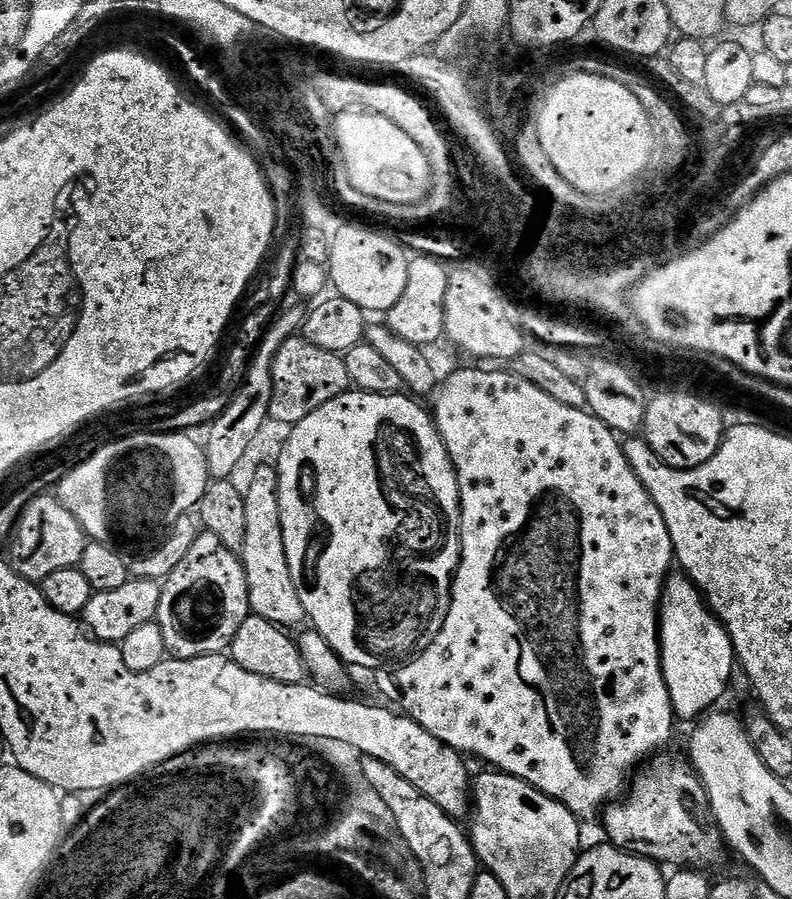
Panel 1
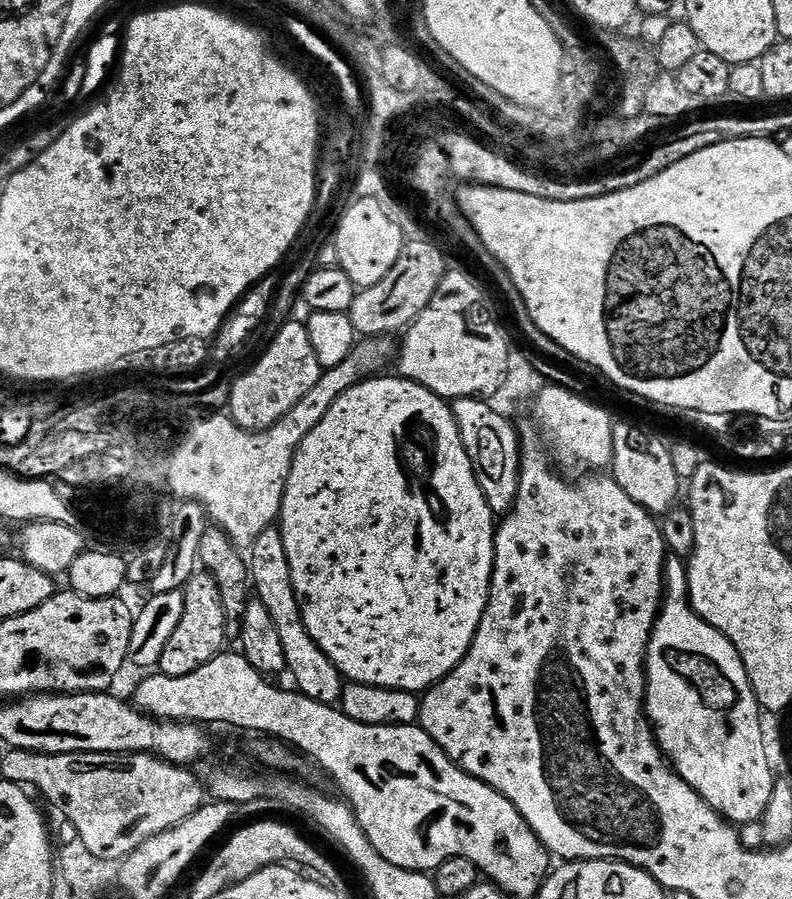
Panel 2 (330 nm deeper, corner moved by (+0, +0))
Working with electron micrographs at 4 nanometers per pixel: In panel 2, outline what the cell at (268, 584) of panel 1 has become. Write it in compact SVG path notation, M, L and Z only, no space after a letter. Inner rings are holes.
M273 526L262 530L258 538L253 542L250 549L250 580L254 585L254 596L264 603L264 608L270 624L276 628L282 648L285 651L285 662L287 664L287 675L292 675L295 691L301 692L306 698L314 698L314 702L322 702L333 706L339 705L340 696L344 693L346 681L340 675L340 671L334 666L334 662L316 645L314 638L306 630L304 625L304 615L300 612L300 601L296 598L296 591L290 578L290 562L286 558L286 546L282 542L282 534L279 527Z

